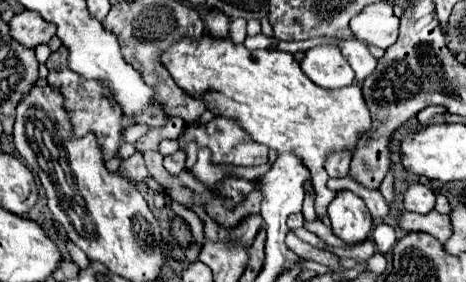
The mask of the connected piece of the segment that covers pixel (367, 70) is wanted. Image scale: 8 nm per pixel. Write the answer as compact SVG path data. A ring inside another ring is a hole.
M330 40L330 44L338 44L342 56L348 60L352 70L356 72L356 82L362 84L368 76L374 74L378 60L368 52L368 46L362 40Z

